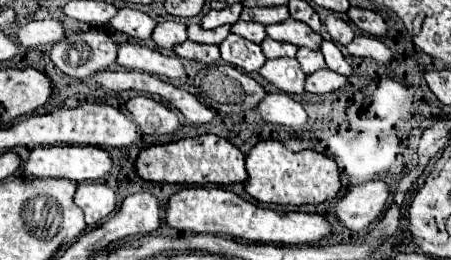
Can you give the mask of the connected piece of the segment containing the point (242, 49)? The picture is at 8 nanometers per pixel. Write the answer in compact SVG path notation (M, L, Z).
M231 33L221 45L221 59L225 63L235 65L237 69L243 69L247 73L251 71L259 71L263 67L263 63L267 61L261 47L253 41L247 41L235 33Z

